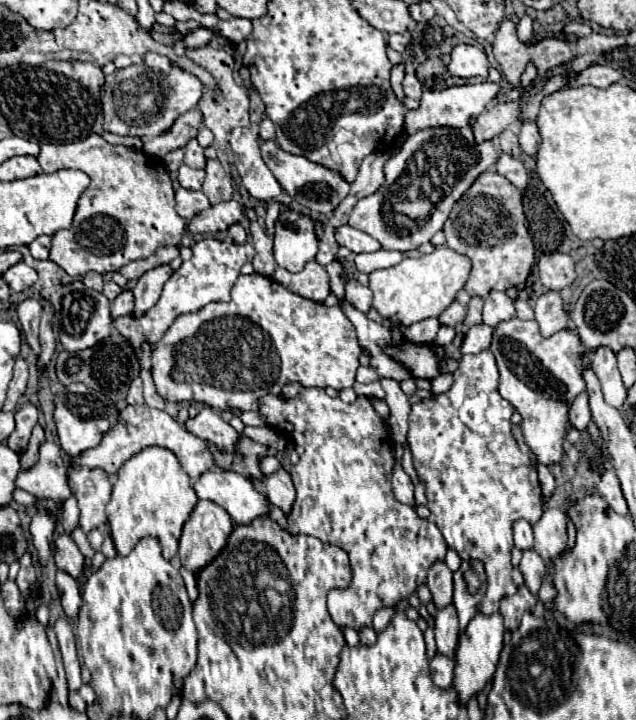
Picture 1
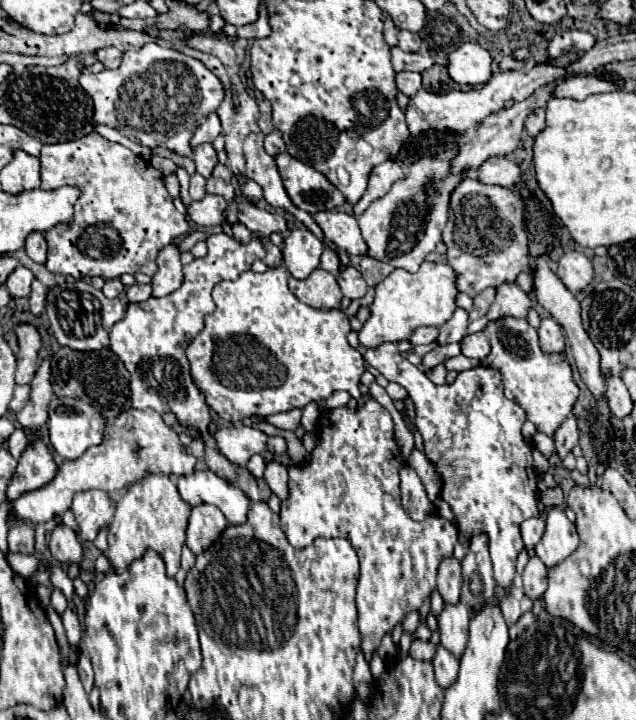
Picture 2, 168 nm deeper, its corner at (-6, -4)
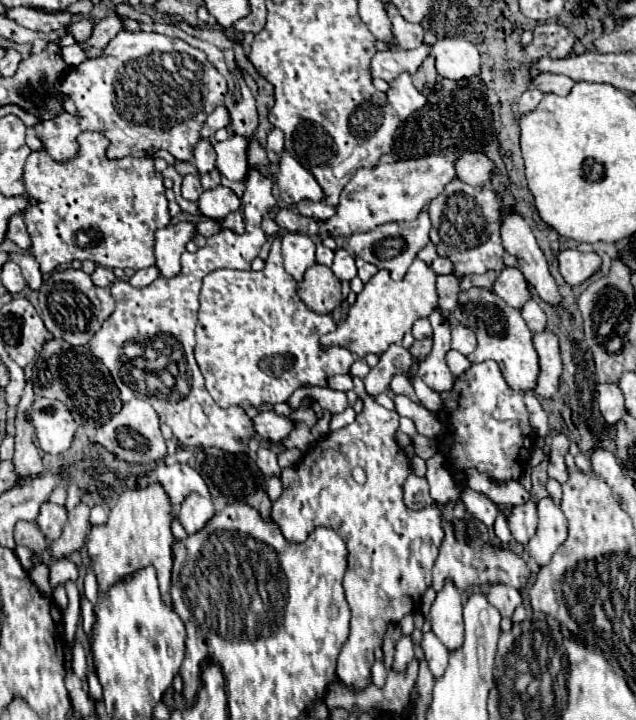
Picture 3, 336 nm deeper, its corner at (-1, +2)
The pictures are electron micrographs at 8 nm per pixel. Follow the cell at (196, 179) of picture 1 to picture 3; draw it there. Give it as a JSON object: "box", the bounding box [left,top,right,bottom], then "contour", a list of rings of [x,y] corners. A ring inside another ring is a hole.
{"box":[181,175,203,201],"contour":[[[185,175],[183,177],[183,187],[181,187],[181,193],[187,201],[197,201],[199,195],[203,193],[203,187],[199,183],[199,175]]]}

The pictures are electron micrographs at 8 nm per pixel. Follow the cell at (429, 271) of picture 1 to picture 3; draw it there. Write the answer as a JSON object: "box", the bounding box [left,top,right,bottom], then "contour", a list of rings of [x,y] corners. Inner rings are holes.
{"box":[319,259,437,357],"contour":[[[415,259],[401,281],[393,281],[387,269],[381,269],[369,283],[365,283],[365,289],[357,295],[357,301],[349,307],[345,321],[319,341],[327,347],[345,347],[359,357],[369,353],[381,355],[391,343],[401,343],[401,337],[411,331],[413,323],[421,317],[429,317],[437,307],[437,275],[425,261]]]}

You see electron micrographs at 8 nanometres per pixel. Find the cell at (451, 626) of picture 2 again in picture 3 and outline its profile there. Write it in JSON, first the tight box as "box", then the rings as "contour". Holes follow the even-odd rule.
{"box":[429,583,463,651],"contour":[[[445,583],[445,587],[437,593],[435,603],[431,605],[429,623],[439,641],[455,651],[463,645],[463,615],[461,615],[461,595],[453,583]]]}

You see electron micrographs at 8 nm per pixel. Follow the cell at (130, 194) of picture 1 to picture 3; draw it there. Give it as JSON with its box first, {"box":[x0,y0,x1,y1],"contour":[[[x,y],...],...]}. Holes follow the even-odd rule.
{"box":[23,131,171,273],"contour":[[[83,131],[77,137],[79,153],[65,163],[55,161],[47,149],[33,151],[27,157],[25,165],[25,189],[29,197],[37,203],[23,213],[27,231],[31,235],[31,253],[41,265],[43,273],[53,271],[63,263],[71,263],[73,259],[79,261],[93,261],[95,265],[115,269],[115,267],[131,267],[131,269],[145,269],[155,263],[153,257],[153,235],[157,229],[167,227],[171,223],[171,213],[165,199],[163,177],[155,171],[153,159],[149,157],[121,157],[109,159],[107,149],[111,141],[103,137],[103,133]]]}

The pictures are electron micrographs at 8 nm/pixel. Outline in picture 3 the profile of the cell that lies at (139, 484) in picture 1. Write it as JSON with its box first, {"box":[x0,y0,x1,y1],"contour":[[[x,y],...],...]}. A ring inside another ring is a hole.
{"box":[87,483,173,601],"contour":[[[151,483],[143,489],[125,489],[117,503],[109,511],[109,519],[105,525],[93,527],[87,539],[87,549],[91,557],[93,571],[99,581],[99,591],[107,591],[119,579],[131,575],[133,571],[153,565],[157,569],[161,595],[169,601],[169,587],[171,587],[171,569],[173,569],[173,507],[171,501],[159,483]]]}

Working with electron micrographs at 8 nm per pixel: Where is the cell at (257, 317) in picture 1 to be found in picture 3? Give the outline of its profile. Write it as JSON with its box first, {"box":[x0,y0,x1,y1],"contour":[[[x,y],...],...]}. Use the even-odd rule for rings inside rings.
{"box":[195,239,353,409],"contour":[[[275,239],[271,253],[265,261],[263,271],[235,271],[235,269],[217,269],[203,279],[201,287],[201,309],[199,323],[195,327],[195,359],[205,377],[205,387],[221,409],[233,405],[259,407],[263,403],[285,403],[289,395],[305,385],[325,385],[333,375],[349,375],[353,355],[343,347],[323,347],[319,337],[335,331],[337,323],[329,313],[311,311],[295,293],[297,281],[283,269],[281,259],[281,241]]]}

